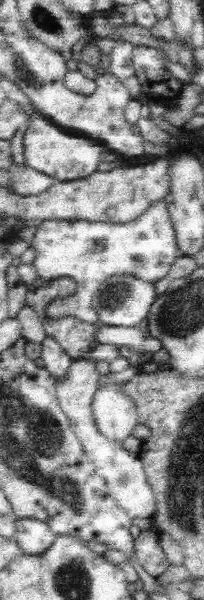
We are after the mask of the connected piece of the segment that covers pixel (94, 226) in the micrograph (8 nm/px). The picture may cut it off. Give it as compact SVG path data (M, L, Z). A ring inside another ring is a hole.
M164 198L153 200L138 216L126 222L75 219L44 219L35 229L28 247L34 251L33 270L38 278L51 280L55 278L71 278L78 284L77 291L65 302L54 302L45 309L46 319L79 319L92 324L97 323L98 317L92 308L92 295L105 280L114 276L132 276L147 283L155 283L159 279L169 277L171 267L178 255L176 231L168 212Z

